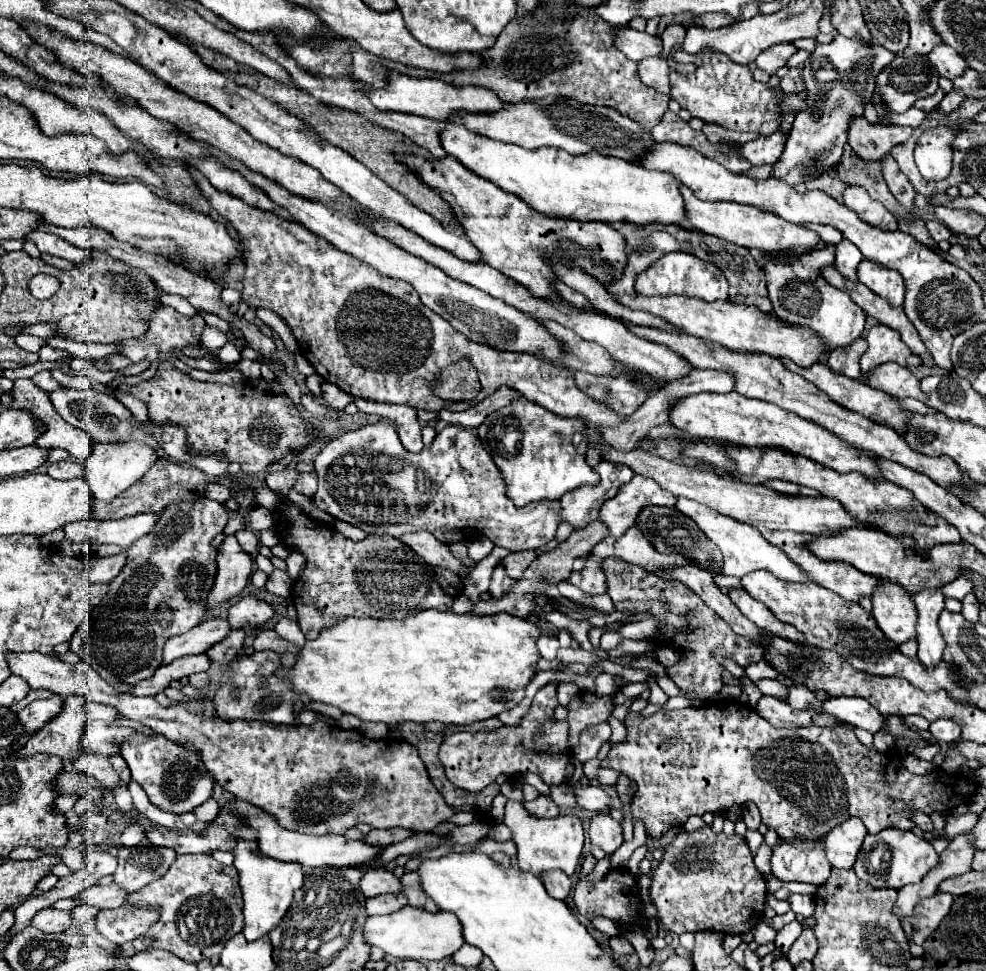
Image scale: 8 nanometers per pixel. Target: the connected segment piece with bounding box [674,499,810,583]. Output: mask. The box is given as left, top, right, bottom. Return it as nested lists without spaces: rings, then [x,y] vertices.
[[[678,499],[674,509],[686,517],[690,517],[698,529],[712,541],[718,545],[718,549],[722,551],[724,557],[724,565],[722,565],[722,575],[728,577],[744,577],[746,573],[752,573],[756,569],[770,569],[776,577],[784,579],[784,581],[794,581],[794,583],[810,583],[810,579],[806,579],[806,573],[802,573],[802,569],[798,569],[798,565],[794,565],[786,553],[782,553],[778,547],[770,545],[754,527],[734,521],[732,517],[722,517],[720,513],[716,513],[714,509],[700,505],[696,501],[690,499]]]

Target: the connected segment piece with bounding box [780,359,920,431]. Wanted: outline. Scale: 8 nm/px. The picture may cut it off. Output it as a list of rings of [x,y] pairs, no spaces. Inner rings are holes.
[[[780,359],[780,361],[782,361],[782,365],[784,365],[786,369],[794,371],[794,373],[806,377],[806,381],[814,383],[814,385],[816,385],[820,391],[824,391],[834,403],[842,405],[842,407],[848,409],[848,411],[860,413],[862,417],[866,417],[866,419],[870,419],[870,421],[874,421],[874,423],[892,427],[894,431],[902,431],[902,429],[904,429],[906,417],[910,417],[910,413],[914,413],[914,411],[920,413],[920,401],[916,401],[916,399],[894,399],[894,397],[890,397],[890,395],[886,395],[886,393],[880,393],[878,389],[874,389],[874,387],[870,387],[870,385],[858,381],[858,379],[850,379],[850,377],[842,377],[840,373],[834,373],[834,371],[828,369],[828,365],[822,363],[822,361],[818,361],[818,363],[810,365],[810,367],[798,367],[798,365],[794,365],[790,359]]]

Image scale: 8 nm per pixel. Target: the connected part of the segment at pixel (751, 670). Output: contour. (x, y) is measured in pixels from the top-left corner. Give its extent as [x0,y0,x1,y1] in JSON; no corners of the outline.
[745,659,792,687]

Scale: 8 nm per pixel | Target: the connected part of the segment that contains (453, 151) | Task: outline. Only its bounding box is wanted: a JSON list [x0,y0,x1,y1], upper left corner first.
[442,123,686,225]

